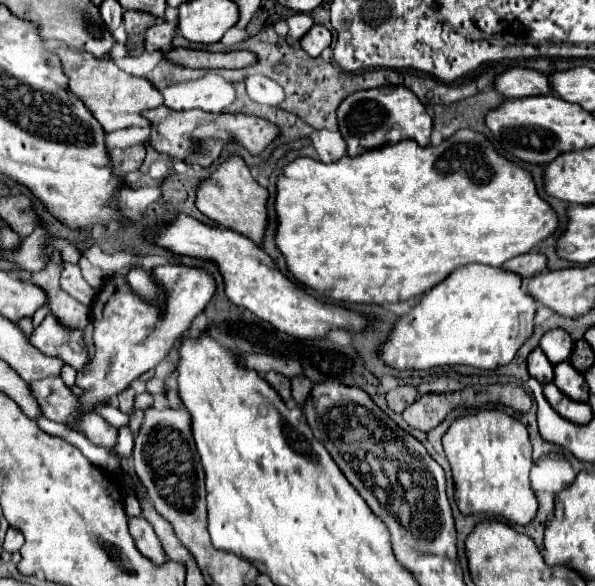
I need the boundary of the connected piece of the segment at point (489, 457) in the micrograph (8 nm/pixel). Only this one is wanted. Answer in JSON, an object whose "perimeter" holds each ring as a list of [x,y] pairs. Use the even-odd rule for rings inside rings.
{"perimeter":[[[479,410],[475,414],[465,414],[453,420],[443,436],[443,450],[453,470],[455,480],[455,500],[463,514],[497,514],[513,524],[529,524],[537,512],[537,496],[531,490],[529,470],[531,470],[531,442],[529,432],[523,422],[501,412],[501,410]]]}

